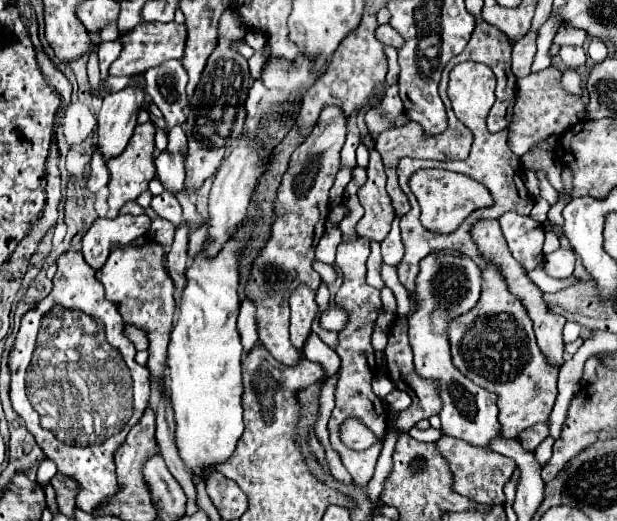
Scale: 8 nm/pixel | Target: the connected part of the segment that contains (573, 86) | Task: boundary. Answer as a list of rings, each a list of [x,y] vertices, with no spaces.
[[[563,70],[563,86],[565,86],[565,90],[569,90],[573,94],[583,94],[581,78],[575,70]]]

